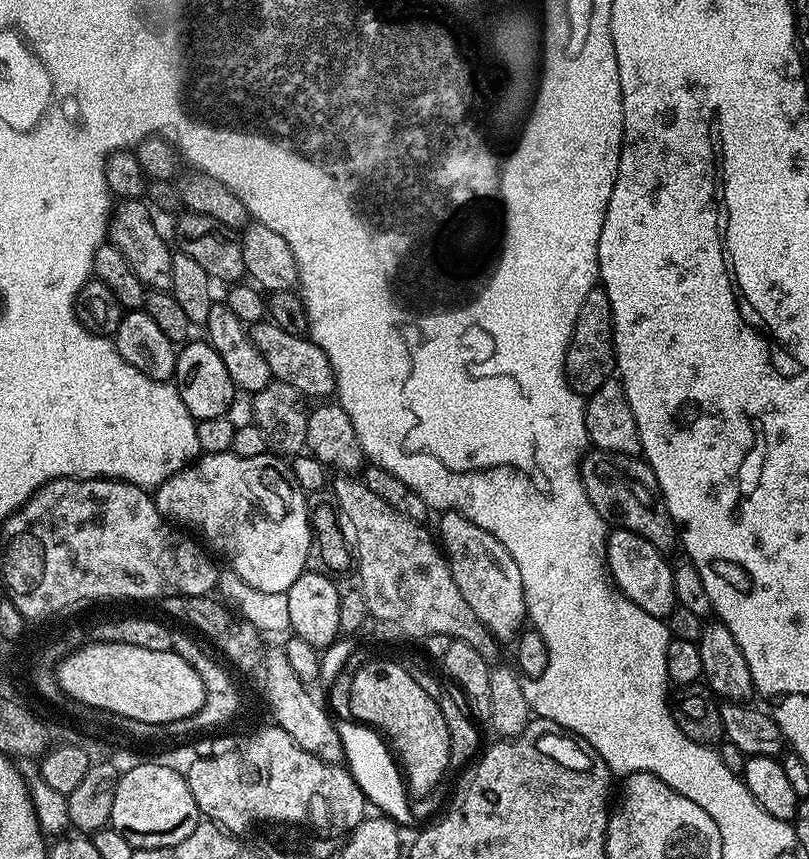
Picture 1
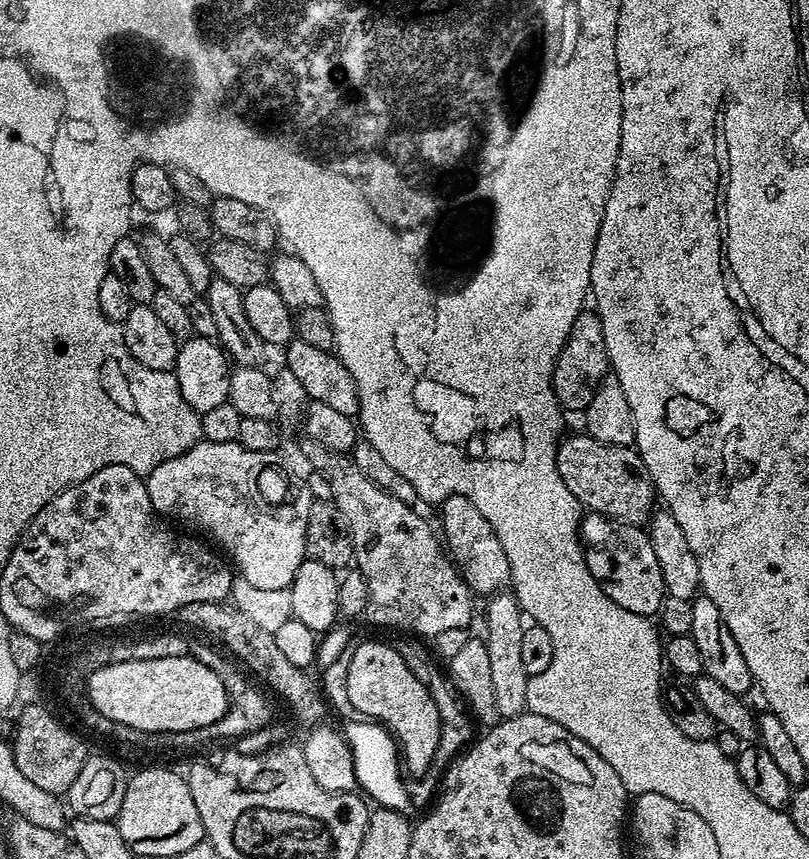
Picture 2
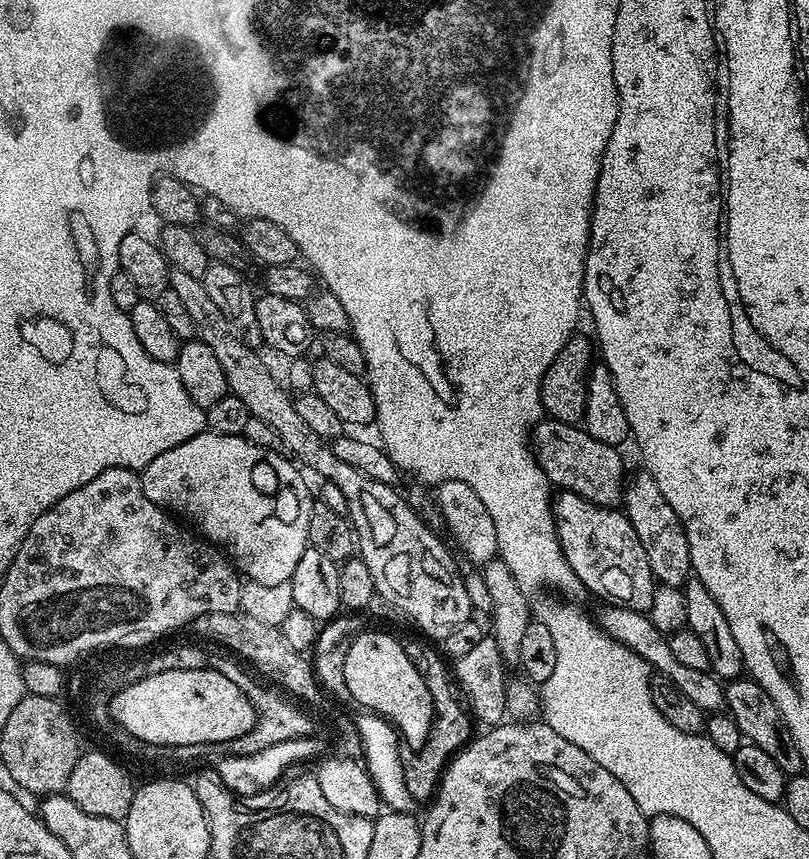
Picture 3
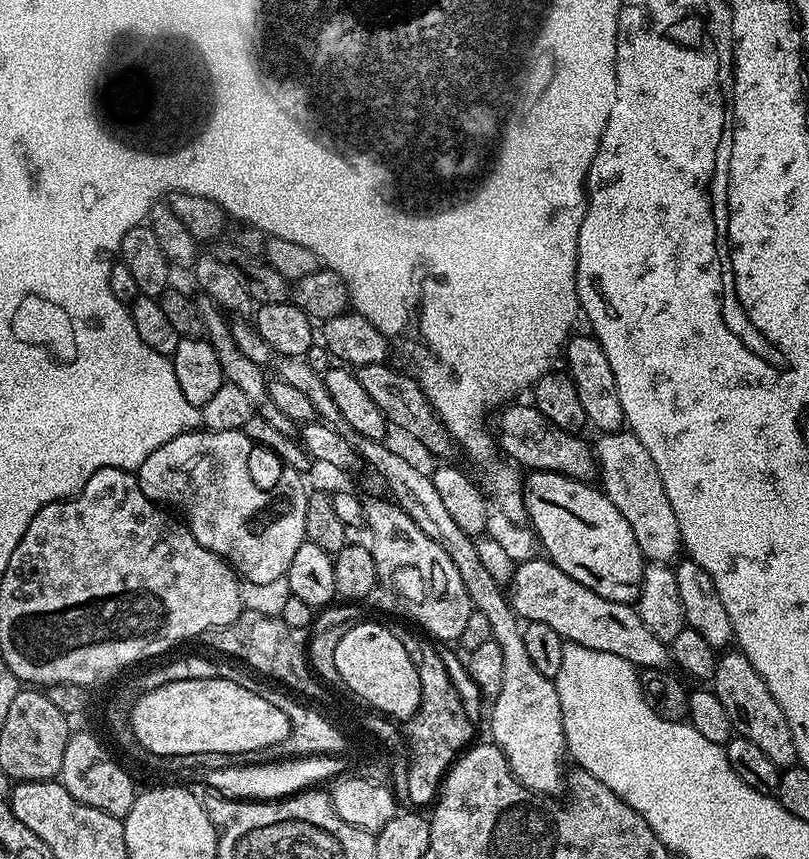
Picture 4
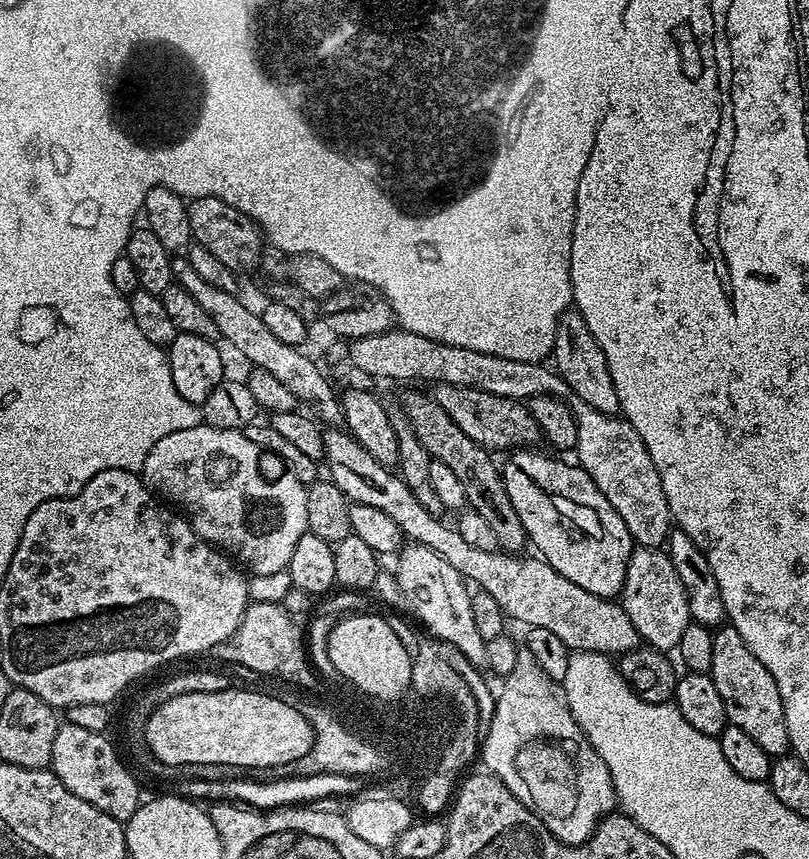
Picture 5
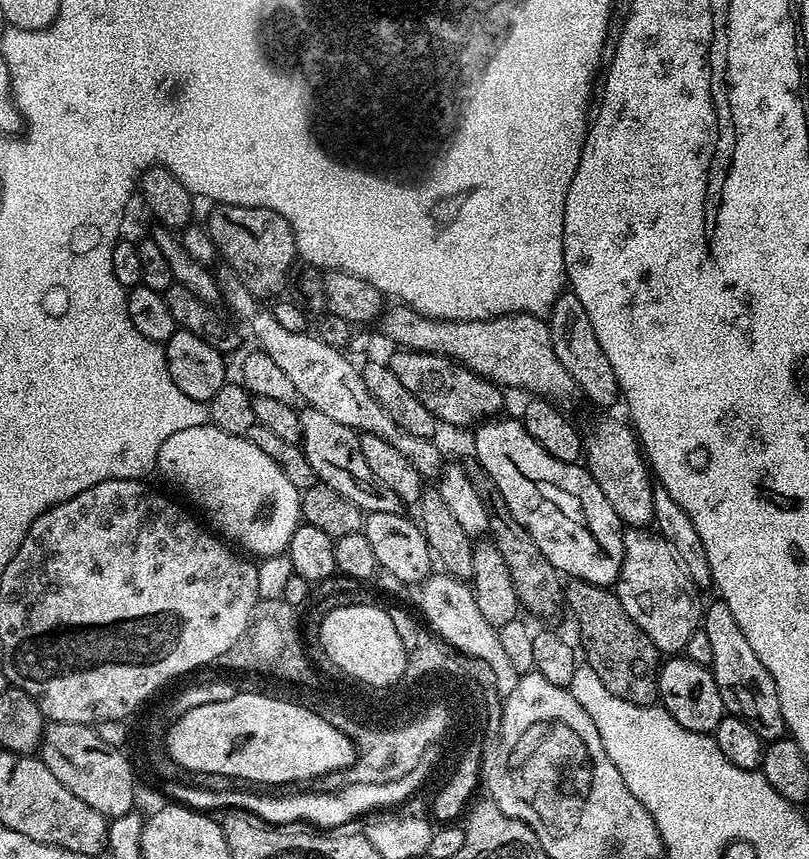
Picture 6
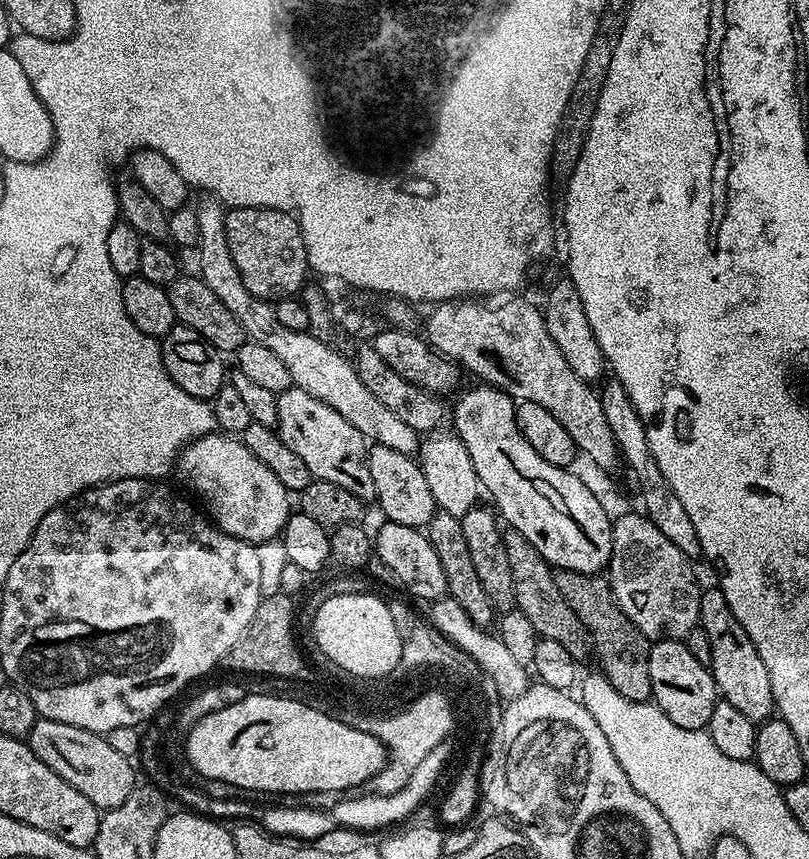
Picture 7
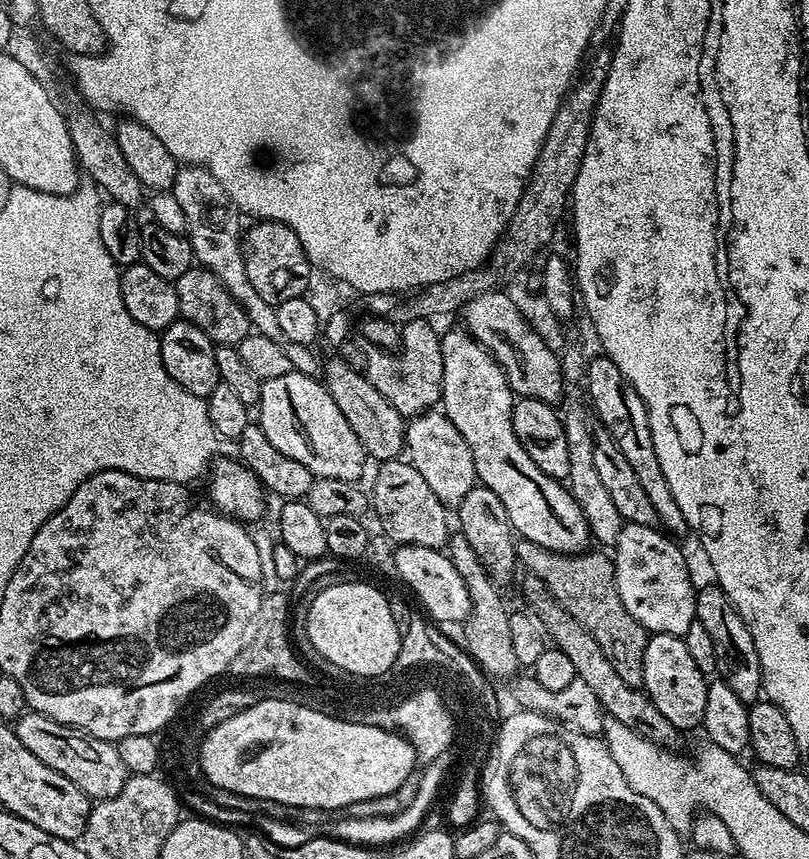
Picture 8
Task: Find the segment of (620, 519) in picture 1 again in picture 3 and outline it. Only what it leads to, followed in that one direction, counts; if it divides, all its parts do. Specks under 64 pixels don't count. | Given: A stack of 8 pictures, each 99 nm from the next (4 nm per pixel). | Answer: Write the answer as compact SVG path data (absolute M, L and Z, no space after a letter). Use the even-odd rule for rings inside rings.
M551 418L541 419L533 428L530 443L536 453L536 461L542 466L553 489L573 492L604 508L619 505L623 501L626 475L619 447L598 442L598 438L590 438L583 427Z

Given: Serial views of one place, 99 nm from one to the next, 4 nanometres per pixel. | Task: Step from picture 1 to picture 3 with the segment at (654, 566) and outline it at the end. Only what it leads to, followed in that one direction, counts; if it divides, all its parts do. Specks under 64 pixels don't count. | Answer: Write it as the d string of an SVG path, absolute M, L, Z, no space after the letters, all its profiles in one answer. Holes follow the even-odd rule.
M561 491L554 500L554 515L562 554L566 562L570 562L570 570L574 570L577 581L583 587L585 584L604 604L617 604L619 608L646 614L650 610L650 602L654 602L654 590L658 585L652 577L650 562L646 562L646 550L642 550L642 542L638 542L638 534L634 534L634 526L630 526L623 511L615 507L604 508L573 492Z

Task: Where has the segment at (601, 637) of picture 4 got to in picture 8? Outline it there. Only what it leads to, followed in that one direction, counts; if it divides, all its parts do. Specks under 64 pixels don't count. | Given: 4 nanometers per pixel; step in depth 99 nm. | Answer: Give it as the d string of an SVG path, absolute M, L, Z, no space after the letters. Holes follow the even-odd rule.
M295 370L282 374L282 378L270 378L263 381L260 386L260 403L258 405L260 428L270 438L282 454L290 454L290 458L298 458L302 466L311 470L316 478L342 478L353 482L359 481L364 472L366 453L359 438L354 434L349 422L343 417L334 398L327 392L327 386L316 376L307 376L304 372Z

